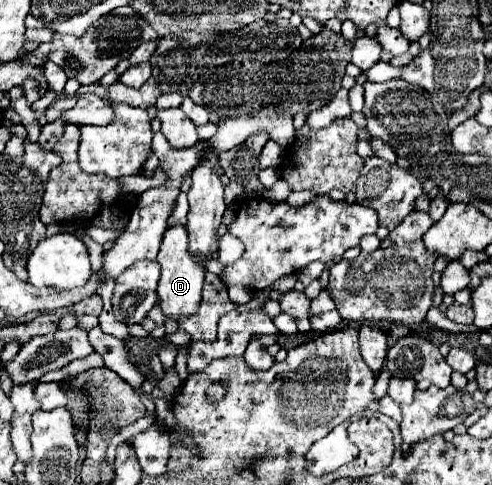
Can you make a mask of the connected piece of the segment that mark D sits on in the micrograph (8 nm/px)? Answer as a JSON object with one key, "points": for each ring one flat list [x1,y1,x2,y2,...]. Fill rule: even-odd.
{"points":[[170,225,166,229,156,261,162,265,162,275,158,281,158,305,162,307,162,313,172,315,174,319,182,315,192,315,200,305,206,269,200,257,188,251,188,231,184,225]]}

